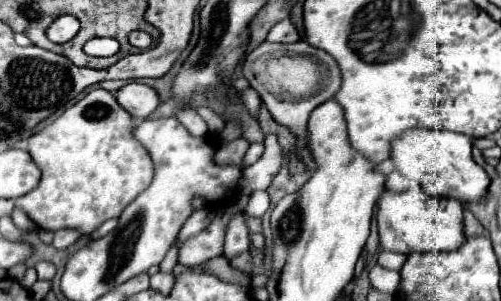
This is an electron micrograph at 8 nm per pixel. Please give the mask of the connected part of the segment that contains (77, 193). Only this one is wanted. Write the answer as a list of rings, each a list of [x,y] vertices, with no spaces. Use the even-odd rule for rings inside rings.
[[[104,88],[90,90],[82,100],[78,100],[74,106],[70,106],[66,112],[62,112],[60,118],[56,118],[52,124],[44,126],[40,132],[30,136],[28,140],[28,152],[32,160],[42,170],[42,178],[38,188],[24,194],[16,200],[16,206],[28,214],[28,218],[42,230],[62,230],[62,228],[74,228],[80,230],[84,236],[88,236],[92,230],[96,230],[102,222],[110,218],[118,218],[122,210],[152,182],[154,170],[152,160],[148,152],[134,140],[132,136],[134,120],[132,116],[118,104],[112,92]]]

